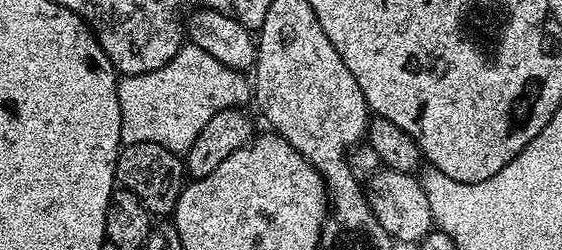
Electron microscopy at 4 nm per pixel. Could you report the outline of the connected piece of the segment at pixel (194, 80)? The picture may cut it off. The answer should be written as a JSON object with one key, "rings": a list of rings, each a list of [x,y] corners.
{"rings":[[[187,43],[185,47],[159,68],[151,67],[149,70],[139,71],[136,76],[122,76],[119,79],[117,98],[122,115],[120,134],[123,145],[156,142],[168,150],[185,154],[192,146],[192,142],[196,142],[196,134],[200,134],[200,130],[204,130],[204,126],[208,126],[208,121],[216,118],[220,110],[242,108],[246,103],[251,103],[252,84],[243,73],[237,72],[235,68],[229,68],[224,62],[218,62],[216,58],[212,58],[212,54],[207,54],[194,44]]]}

